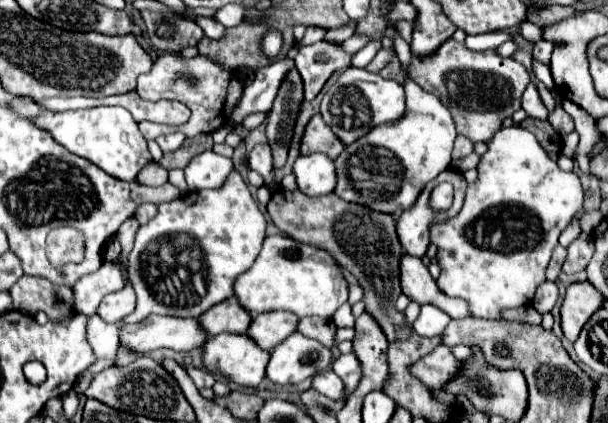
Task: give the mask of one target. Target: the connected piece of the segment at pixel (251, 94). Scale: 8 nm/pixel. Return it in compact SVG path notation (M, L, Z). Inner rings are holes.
M283 59L283 61L257 69L253 83L249 83L243 91L243 101L231 115L231 123L241 125L247 115L257 111L269 113L279 89L279 81L283 81L283 75L289 71L289 67L293 67L293 61Z

